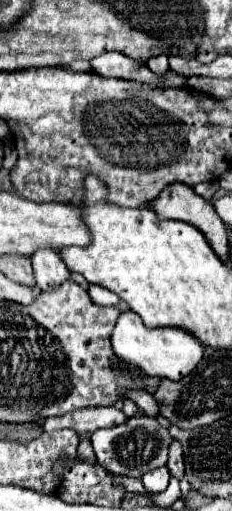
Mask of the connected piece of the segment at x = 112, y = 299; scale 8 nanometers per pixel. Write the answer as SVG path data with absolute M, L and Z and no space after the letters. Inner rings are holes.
M92 284L88 288L88 292L90 292L90 298L94 300L94 304L100 304L100 306L118 306L120 304L120 298L114 292L110 292L110 290L102 288L102 286Z

